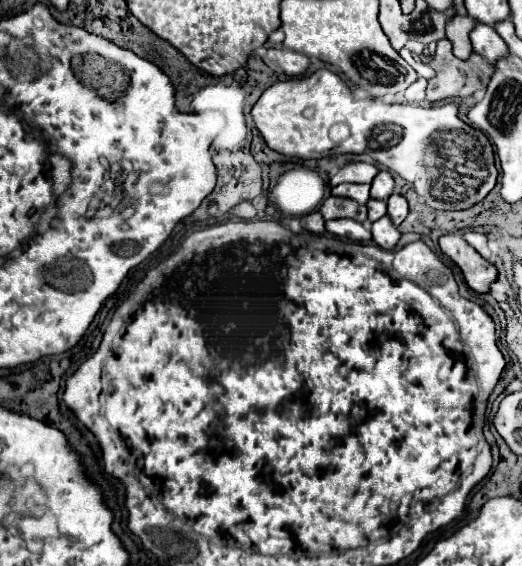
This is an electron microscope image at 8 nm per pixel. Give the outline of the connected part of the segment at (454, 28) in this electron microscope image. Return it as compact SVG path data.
M454 16L452 22L448 22L446 26L446 38L452 42L452 50L454 56L460 60L468 60L468 56L472 54L472 44L470 44L470 30L476 26L476 20L470 16Z

